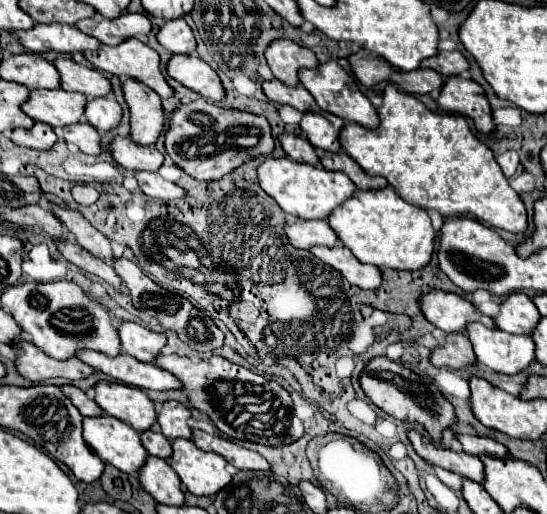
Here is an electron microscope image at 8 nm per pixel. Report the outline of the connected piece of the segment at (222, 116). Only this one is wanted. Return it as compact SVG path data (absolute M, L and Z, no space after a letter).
M199 98L189 104L179 104L177 110L171 112L169 116L169 128L165 130L165 150L185 174L197 178L197 180L219 180L249 158L271 154L275 148L275 140L271 136L269 122L263 116L241 112L241 110L229 110L229 108L219 108L213 102Z

